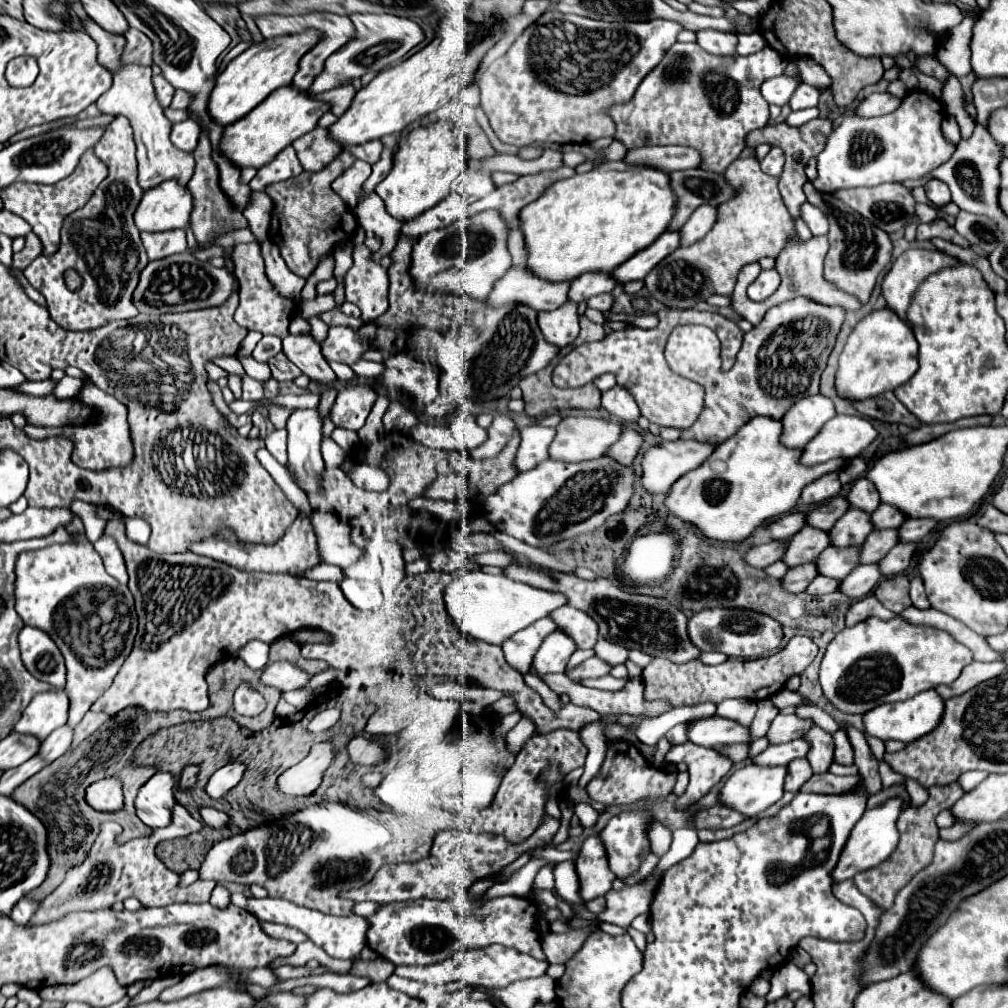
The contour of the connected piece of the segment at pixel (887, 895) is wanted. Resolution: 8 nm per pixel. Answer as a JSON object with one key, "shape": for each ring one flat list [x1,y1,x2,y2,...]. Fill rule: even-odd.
{"shape":[[950,783,946,787,930,787,928,789,930,797,928,801,914,809,914,807,908,807,904,809,904,813,900,815,898,819,898,831,900,831,900,843,896,847,896,851,884,861,880,863,878,867,872,867,868,871,862,871,860,875,854,877,854,883,856,887,860,889,860,893,864,893,866,897,870,897,876,905,880,905,882,909,890,909,892,903,894,903,894,897,896,893,922,869,926,867,932,857,934,857,934,845,938,841,938,827,936,827,936,815,944,809,950,809,962,795,962,787,958,783]]}

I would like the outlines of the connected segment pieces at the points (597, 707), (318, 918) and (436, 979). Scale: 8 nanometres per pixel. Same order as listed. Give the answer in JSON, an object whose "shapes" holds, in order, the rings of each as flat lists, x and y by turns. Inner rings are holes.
{"shapes":[[[556,673,556,675,546,675,542,677,542,681,552,689,556,691,558,695,564,695,568,697,570,703,574,705,580,705,580,707,590,707,594,711,598,711,600,715,608,715,608,717,618,717,618,715,660,715,660,713,666,713,670,711,672,707,666,703,666,701,654,701,654,703,646,703,644,701,644,683,642,679,630,679,626,683,626,687,618,693,610,693,610,691,600,691,600,689,590,689,590,687,584,687,580,683,572,683,564,673]],[[232,893,230,901,250,913,254,913,258,919,262,921,272,921,272,923,282,923,282,925,290,925,296,927,298,931,302,931,312,943,316,943,318,947,322,947,330,957,336,959,356,959,358,953,362,951,362,947,366,945,366,919,358,917,358,915,348,915,348,917,334,917,334,915,326,915,314,909,306,909,300,907,296,903,290,903,286,899,272,899,272,897,264,897,264,899,248,899,242,893]],[[490,945,484,949,470,949,470,951,460,951,452,955,446,961,434,963,434,965,396,965,394,975,414,979,414,981,426,981,434,985,444,985,444,983,454,983,462,981,472,987,486,987,486,989,498,989,498,987,508,987,514,981,520,979,530,979,530,977,542,977,546,975,546,969,550,967,548,961,534,959,530,955,520,953,513,948,502,947,502,945]]]}

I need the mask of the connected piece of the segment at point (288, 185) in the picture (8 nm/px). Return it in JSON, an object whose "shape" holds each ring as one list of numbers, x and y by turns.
{"shape":[[342,151,338,159,330,163,330,167,318,173,304,171,302,175,288,179,286,183,276,183,266,191,274,201,268,239,280,247,282,259,286,261,290,271,296,273,298,277,308,279,318,267,320,259,332,253,338,245,350,241,358,229,358,219,354,211,348,209,348,205,330,187,332,181,338,175,342,175,342,171,346,171,346,167,350,167,352,163,354,163,354,157]]}

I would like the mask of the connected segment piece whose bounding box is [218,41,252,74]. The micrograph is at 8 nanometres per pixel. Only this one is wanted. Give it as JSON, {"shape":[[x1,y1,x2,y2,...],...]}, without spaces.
{"shape":[[240,42,238,45,236,45,233,49,231,49,227,55,224,57,222,63,218,66,218,74,220,74,225,68,226,65,235,57,240,55,240,53,244,52,252,42]]}

